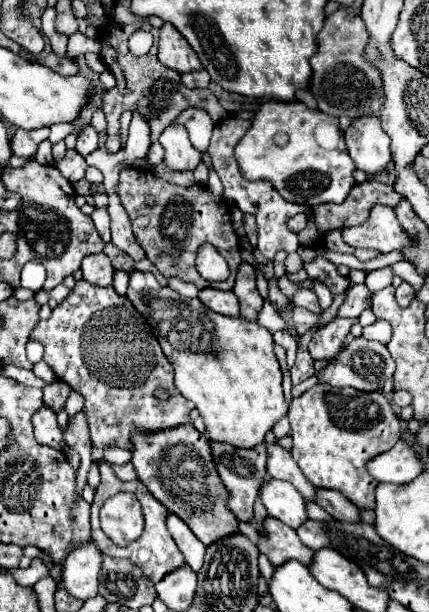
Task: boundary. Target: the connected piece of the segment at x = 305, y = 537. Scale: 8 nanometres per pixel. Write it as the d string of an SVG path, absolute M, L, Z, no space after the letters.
M308 519L308 521L304 521L298 529L296 529L296 533L298 533L298 537L300 537L300 541L306 545L306 547L310 547L310 549L322 549L322 547L328 547L328 535L326 535L326 531L324 531L324 527L322 527L322 523L318 523L318 521L312 521L312 519Z

